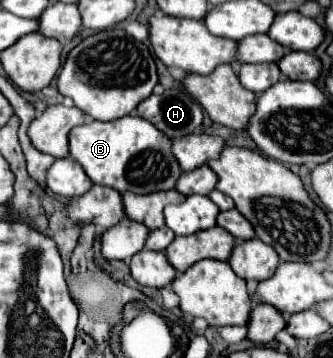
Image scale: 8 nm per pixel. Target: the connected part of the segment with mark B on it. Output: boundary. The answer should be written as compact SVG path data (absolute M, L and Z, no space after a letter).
M129 114L125 118L117 118L113 122L87 122L83 126L77 126L69 134L69 146L71 156L83 166L85 174L93 184L103 184L109 188L115 188L117 192L135 192L135 194L151 194L159 190L173 190L175 182L183 174L179 168L179 162L171 154L171 138L167 138L163 132L159 132L149 120L141 120L141 116Z

